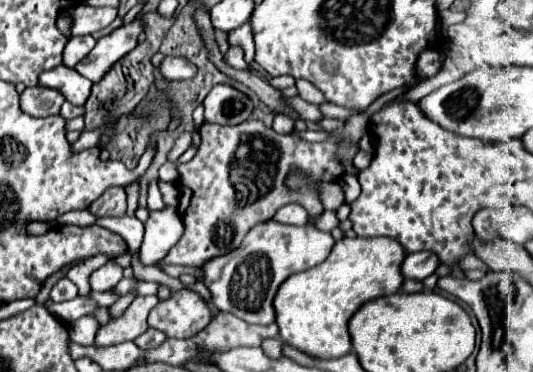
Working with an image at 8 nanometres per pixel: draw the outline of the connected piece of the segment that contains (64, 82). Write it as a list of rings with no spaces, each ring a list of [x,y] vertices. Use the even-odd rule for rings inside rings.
[[[59,65],[59,67],[43,73],[43,77],[39,77],[39,85],[59,91],[65,97],[65,101],[69,101],[73,105],[83,105],[91,93],[93,83],[87,81],[85,77],[81,77],[75,69]]]

